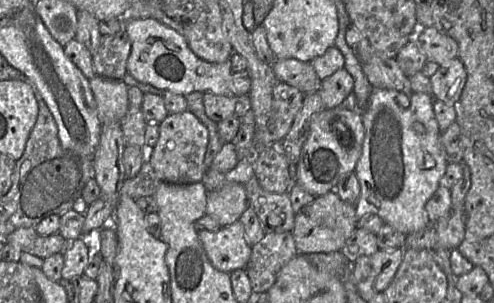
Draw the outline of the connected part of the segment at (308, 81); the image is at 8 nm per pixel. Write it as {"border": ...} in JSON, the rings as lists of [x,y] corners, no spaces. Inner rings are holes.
{"border":[[[275,59],[272,64],[275,78],[299,89],[305,95],[318,92],[322,80],[317,76],[311,62],[298,59]]]}

